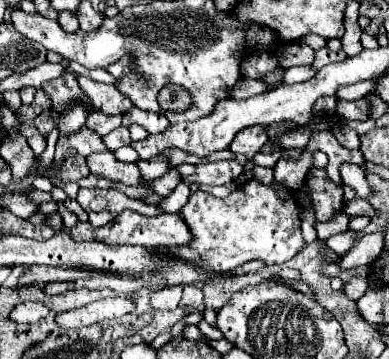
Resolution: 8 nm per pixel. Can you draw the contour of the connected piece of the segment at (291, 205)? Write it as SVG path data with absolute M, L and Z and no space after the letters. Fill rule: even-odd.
M255 178L241 184L227 198L215 198L207 192L191 194L189 202L179 210L181 218L191 230L191 242L175 248L155 248L155 252L175 254L183 262L195 262L199 268L215 274L231 272L249 260L261 260L263 264L283 264L305 248L301 236L301 206L295 202L293 192L287 200L281 200L271 186L257 182Z

